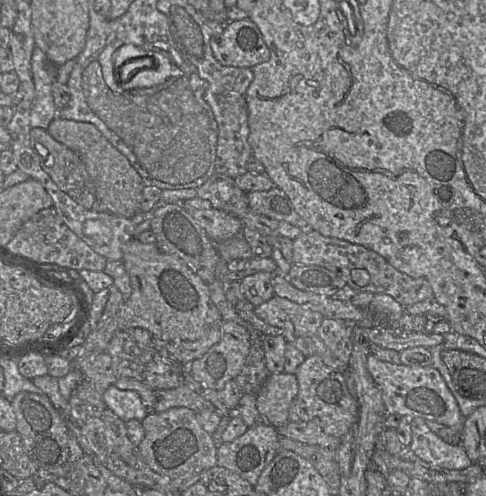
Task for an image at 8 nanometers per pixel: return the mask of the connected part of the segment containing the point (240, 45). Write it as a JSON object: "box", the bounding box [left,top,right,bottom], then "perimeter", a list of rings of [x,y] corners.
{"box":[210,17,270,68],"perimeter":[[[248,17],[225,24],[221,35],[212,35],[210,47],[223,66],[253,68],[270,58],[261,31]]]}

